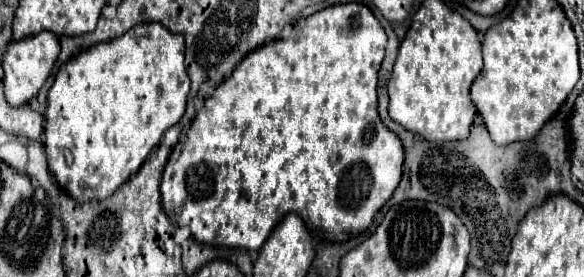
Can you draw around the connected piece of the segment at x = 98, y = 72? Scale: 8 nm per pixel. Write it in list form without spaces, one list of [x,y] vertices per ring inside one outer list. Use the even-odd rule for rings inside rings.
[[[150,24],[134,26],[134,30],[128,30],[128,34],[122,34],[122,38],[100,42],[98,46],[92,46],[90,50],[84,50],[62,64],[48,92],[44,148],[50,172],[60,188],[76,202],[102,200],[114,194],[122,182],[138,172],[150,150],[160,142],[162,134],[180,122],[190,90],[182,50],[184,38],[180,34],[170,34],[166,28],[162,28],[162,24]],[[66,148],[74,156],[70,166],[64,160]]]

